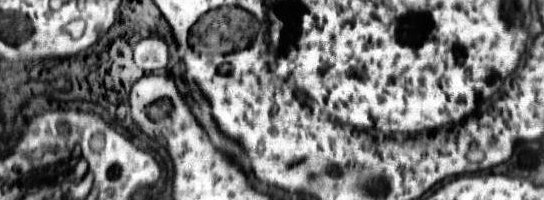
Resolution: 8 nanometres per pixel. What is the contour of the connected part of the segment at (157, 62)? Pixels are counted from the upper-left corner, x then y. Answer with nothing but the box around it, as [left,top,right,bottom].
[134,36,168,74]

